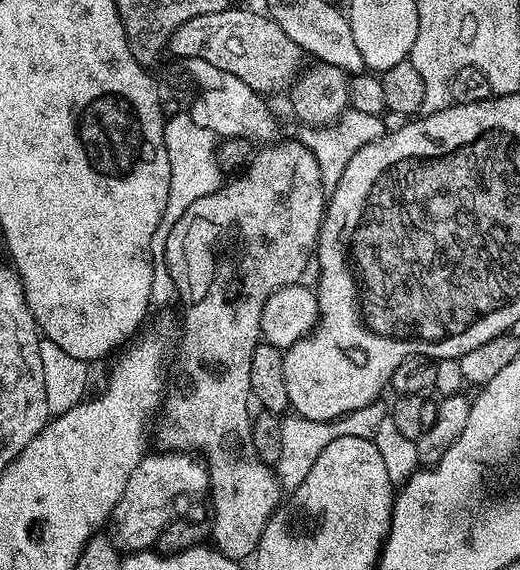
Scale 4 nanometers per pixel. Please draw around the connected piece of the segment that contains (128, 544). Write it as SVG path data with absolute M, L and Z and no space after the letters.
M154 452L132 468L132 476L128 476L128 484L124 484L124 492L110 514L108 536L114 541L114 546L120 552L149 550L155 545L170 523L172 511L170 505L181 494L205 495L210 489L210 471L206 469L205 461L198 462L190 452Z

